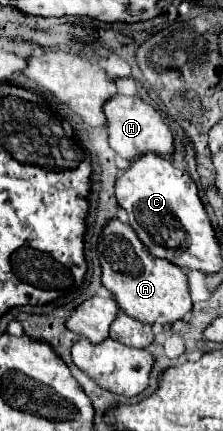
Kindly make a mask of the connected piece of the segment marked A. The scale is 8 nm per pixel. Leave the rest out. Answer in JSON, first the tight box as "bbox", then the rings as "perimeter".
{"bbox":[98,219,192,325],"perimeter":[[[114,219],[104,227],[98,243],[98,259],[102,263],[102,283],[114,293],[114,299],[126,315],[150,325],[172,325],[184,321],[190,313],[192,299],[186,273],[164,259],[150,255],[130,225]]]}

